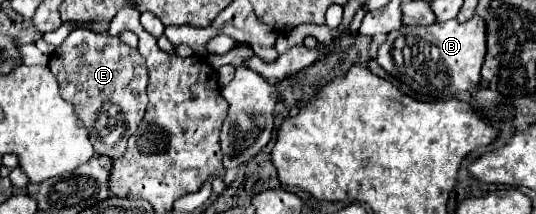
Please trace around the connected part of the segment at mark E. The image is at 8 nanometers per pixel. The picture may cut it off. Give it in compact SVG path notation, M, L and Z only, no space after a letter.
M76 29L54 49L48 67L58 79L60 97L74 105L78 119L90 135L94 151L112 159L120 157L126 151L128 137L142 121L148 103L148 73L138 49L128 47L118 37Z

